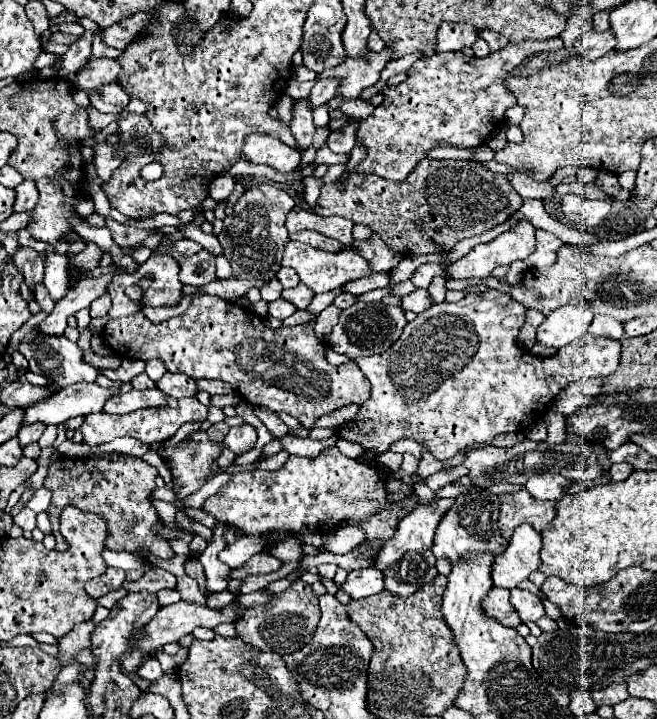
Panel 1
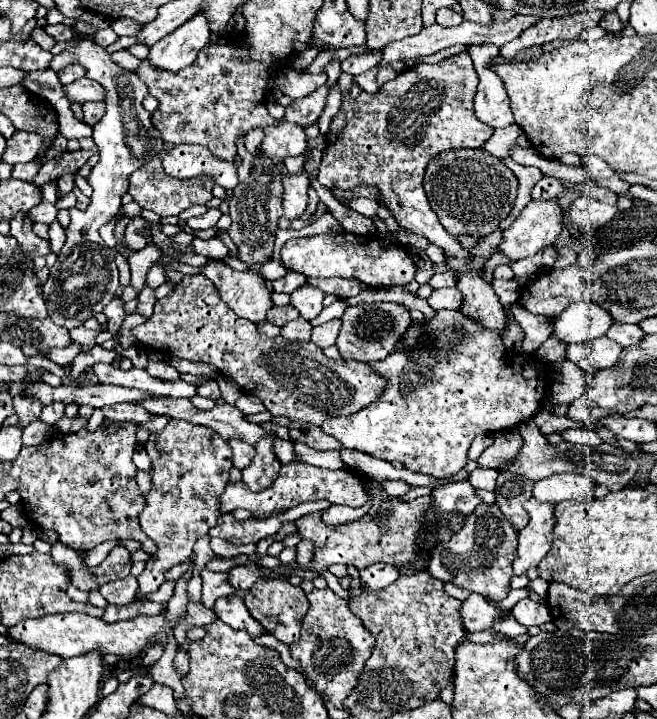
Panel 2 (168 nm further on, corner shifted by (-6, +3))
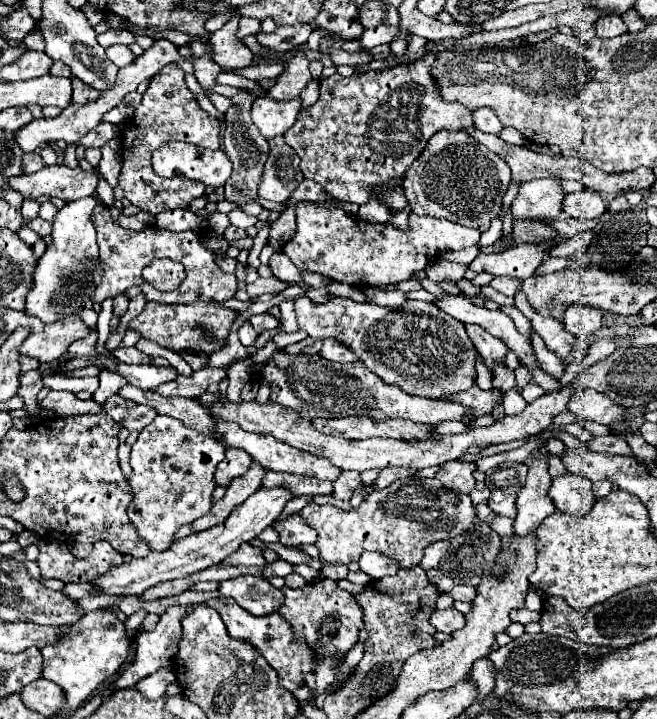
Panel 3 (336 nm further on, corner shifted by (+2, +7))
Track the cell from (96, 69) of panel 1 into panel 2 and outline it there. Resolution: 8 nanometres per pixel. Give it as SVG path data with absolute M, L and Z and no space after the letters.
M118 50L118 52L114 52L114 54L112 54L112 60L114 60L118 66L122 66L124 70L130 70L130 72L134 72L134 70L140 66L140 60L138 60L136 56L132 56L128 50Z

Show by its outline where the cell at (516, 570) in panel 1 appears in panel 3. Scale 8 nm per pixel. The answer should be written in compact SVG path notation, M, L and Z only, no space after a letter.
M542 452L530 454L526 464L528 464L528 480L524 490L516 496L518 516L514 520L514 532L520 536L534 534L540 522L556 510L556 506L548 498L552 478L546 472L548 466L544 464Z

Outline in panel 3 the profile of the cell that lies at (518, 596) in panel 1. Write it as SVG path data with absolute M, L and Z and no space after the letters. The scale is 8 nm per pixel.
M520 608L520 610L512 610L510 618L512 618L512 622L520 622L520 624L540 622L540 612L532 612L528 608Z

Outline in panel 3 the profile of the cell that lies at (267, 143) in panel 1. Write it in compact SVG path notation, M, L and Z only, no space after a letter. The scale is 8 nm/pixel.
M256 98L252 104L252 120L266 140L284 136L296 124L298 112L300 112L298 98L284 102L276 102L272 98Z

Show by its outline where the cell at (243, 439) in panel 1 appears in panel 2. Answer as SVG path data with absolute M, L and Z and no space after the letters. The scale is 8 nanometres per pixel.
M230 442L230 448L234 452L232 462L234 462L234 466L238 470L244 470L252 462L252 458L256 454L256 448L254 446L244 446L244 442Z

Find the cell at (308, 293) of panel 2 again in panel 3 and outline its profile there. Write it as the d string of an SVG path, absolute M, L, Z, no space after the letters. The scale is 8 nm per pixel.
M308 296L294 300L294 310L298 326L308 332L310 338L336 338L356 352L356 356L378 374L384 382L400 386L404 392L422 398L440 398L442 394L452 394L458 390L468 390L476 378L476 350L468 338L464 324L456 322L446 312L438 310L430 302L408 300L400 308L376 306L376 304L356 304L349 298L332 298L326 304L314 304Z

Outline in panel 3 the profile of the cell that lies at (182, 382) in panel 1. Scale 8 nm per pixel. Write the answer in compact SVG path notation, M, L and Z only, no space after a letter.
M118 348L112 354L116 358L120 358L120 362L126 362L126 364L152 364L152 358L146 356L146 354L142 354L136 348Z

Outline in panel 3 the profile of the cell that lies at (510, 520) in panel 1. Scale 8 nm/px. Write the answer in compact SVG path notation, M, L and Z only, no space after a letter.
M498 464L486 472L486 486L490 488L488 506L500 516L516 516L516 494L526 482L528 468L524 464Z

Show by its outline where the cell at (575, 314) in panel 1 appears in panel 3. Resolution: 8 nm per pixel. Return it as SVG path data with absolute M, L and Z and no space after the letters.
M572 304L564 312L564 328L576 338L598 332L602 328L602 312L592 306Z

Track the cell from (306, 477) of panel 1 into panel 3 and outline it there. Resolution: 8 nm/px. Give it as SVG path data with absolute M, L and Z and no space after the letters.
M266 472L262 486L288 486L294 496L306 496L306 494L326 494L332 496L334 486L332 482L324 482L318 478L306 478L302 474L276 474Z

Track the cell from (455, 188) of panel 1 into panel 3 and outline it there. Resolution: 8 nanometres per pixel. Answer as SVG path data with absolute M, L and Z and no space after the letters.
M446 130L434 134L428 140L424 152L408 168L408 178L404 180L406 196L414 214L430 218L448 218L450 222L464 224L480 232L488 230L490 220L500 214L500 202L508 190L508 184L510 184L510 170L508 164L498 154L490 152L484 144L480 144L466 132L446 132Z

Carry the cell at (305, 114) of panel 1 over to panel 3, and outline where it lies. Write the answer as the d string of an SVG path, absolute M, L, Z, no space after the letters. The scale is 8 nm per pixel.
M298 54L290 62L286 62L284 74L278 76L278 82L274 84L274 88L268 90L268 96L272 100L298 98L310 80L312 80L312 76L308 72L308 60L302 54Z

